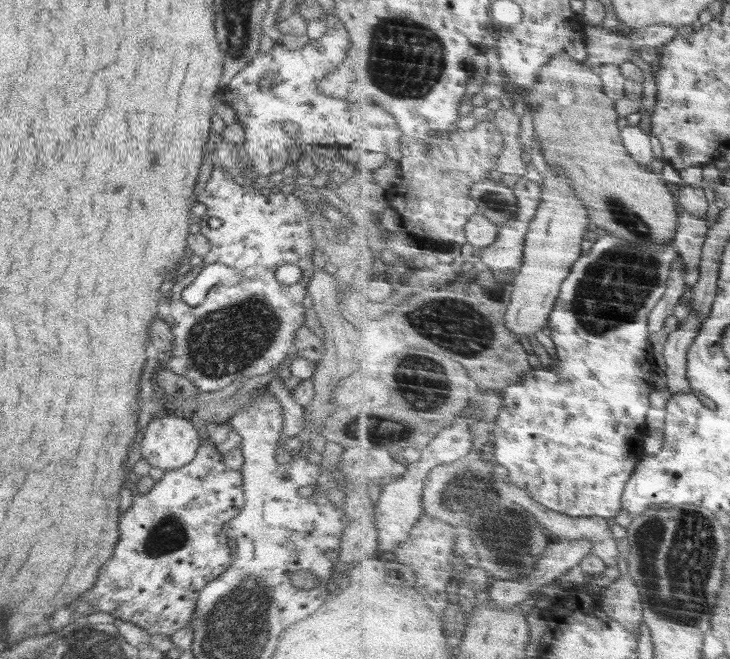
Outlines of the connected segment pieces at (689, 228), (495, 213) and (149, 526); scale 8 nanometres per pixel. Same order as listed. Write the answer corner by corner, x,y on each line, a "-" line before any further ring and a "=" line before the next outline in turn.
682,211
680,226
675,235
675,245
679,254
686,259
688,275
686,283
692,290
700,283
703,250
708,240
708,231
712,224
707,220
698,218
695,214
=
489,178
482,180
475,186
472,186
472,198
479,203
479,214
486,215
490,220
497,222
499,225
508,224
518,212
518,195
514,192
514,187
506,186
500,180
=
202,440
196,456
185,467
167,470
146,494
135,492
131,507
118,518
118,541
110,559
102,565
98,581
89,592
68,604
77,613
106,612
115,618
133,622
150,635
171,636
190,625
196,610
199,592
211,580
226,572
234,560
228,548
228,538
222,527
234,518
244,506
242,475
223,463
222,454
212,440

